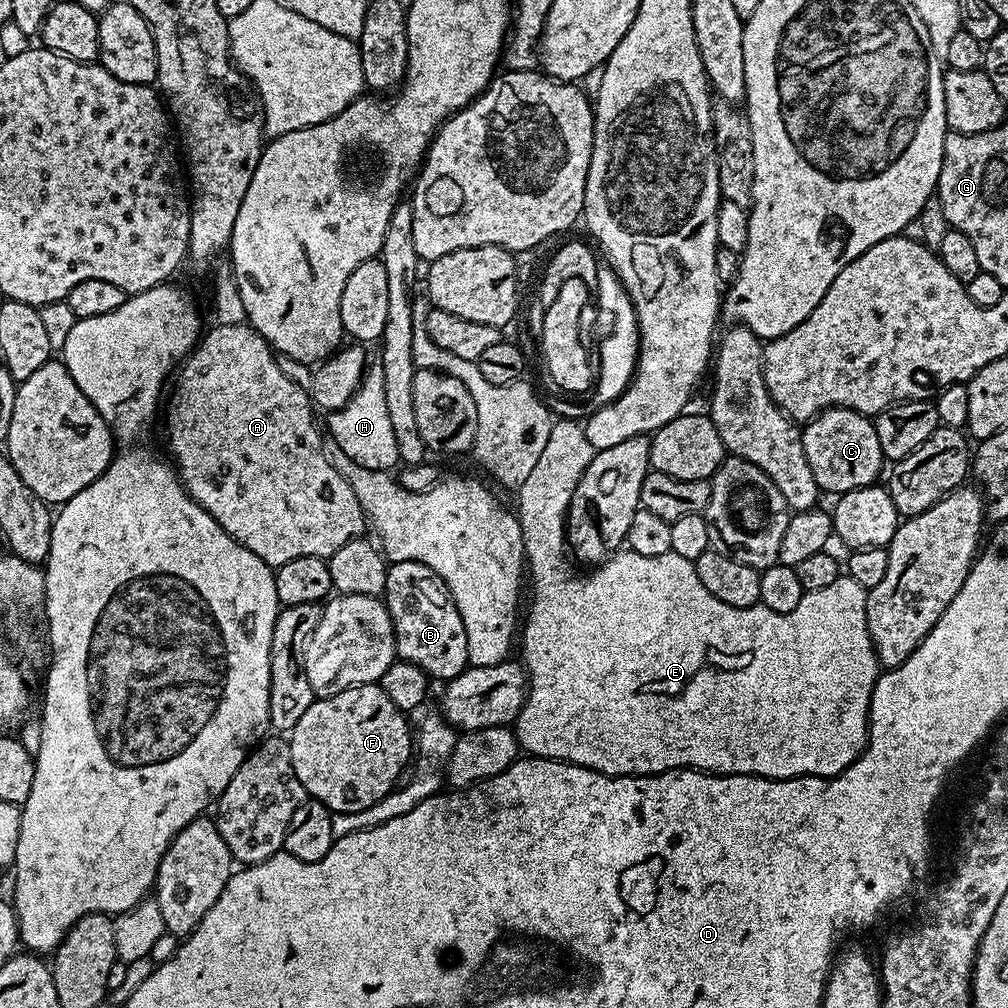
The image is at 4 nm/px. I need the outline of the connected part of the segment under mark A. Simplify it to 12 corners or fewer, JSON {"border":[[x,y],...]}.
{"border":[[251,324],[175,373],[188,497],[274,570],[366,532]]}

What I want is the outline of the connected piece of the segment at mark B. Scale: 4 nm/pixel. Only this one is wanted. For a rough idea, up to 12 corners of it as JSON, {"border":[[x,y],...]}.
{"border":[[389,563],[382,599],[399,659],[433,681],[469,667],[446,582]]}

